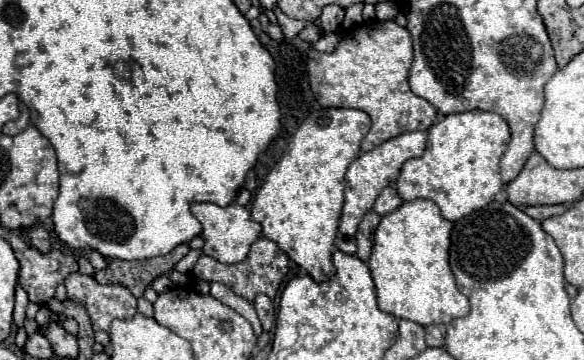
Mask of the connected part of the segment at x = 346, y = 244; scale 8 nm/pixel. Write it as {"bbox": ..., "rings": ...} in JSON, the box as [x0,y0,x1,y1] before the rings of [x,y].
{"bbox":[335,131,427,253],"rings":[[[405,131],[381,145],[377,145],[375,149],[361,153],[347,169],[345,175],[345,207],[341,213],[341,223],[339,223],[339,233],[335,239],[335,247],[343,253],[355,253],[357,251],[357,243],[355,243],[355,233],[359,223],[363,221],[365,213],[373,207],[377,195],[381,193],[383,187],[391,185],[397,181],[399,171],[403,167],[403,163],[407,159],[413,157],[421,157],[423,149],[425,149],[425,141],[427,141],[427,131]]]}

